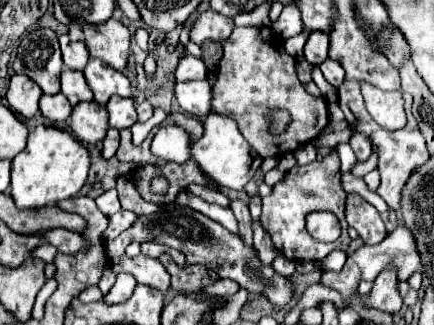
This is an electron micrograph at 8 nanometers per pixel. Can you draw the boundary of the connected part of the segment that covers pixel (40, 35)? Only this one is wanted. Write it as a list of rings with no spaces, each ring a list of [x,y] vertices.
[[[34,29],[22,37],[18,57],[24,65],[24,73],[38,83],[42,93],[54,95],[60,91],[62,55],[58,37],[52,29]]]

